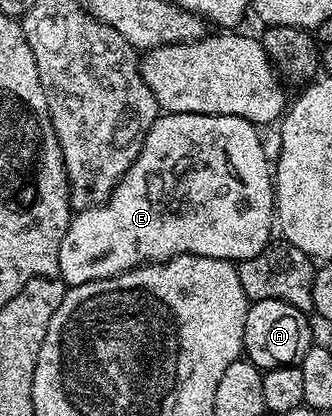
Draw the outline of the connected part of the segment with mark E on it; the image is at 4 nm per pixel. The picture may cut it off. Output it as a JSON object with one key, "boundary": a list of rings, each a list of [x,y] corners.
{"boundary":[[[185,112],[157,115],[154,123],[148,127],[148,133],[144,135],[140,153],[136,155],[123,178],[117,182],[115,190],[110,193],[107,200],[92,208],[81,208],[73,215],[72,222],[66,230],[66,238],[62,238],[62,246],[58,250],[59,279],[68,286],[84,284],[88,280],[110,278],[118,275],[119,272],[129,272],[132,268],[139,268],[142,264],[155,264],[182,254],[222,258],[233,262],[249,260],[262,254],[273,239],[272,232],[274,236],[274,168],[270,163],[270,152],[268,156],[263,142],[260,141],[260,132],[261,129],[257,125],[251,124],[246,118],[237,116],[214,118],[210,114],[186,114]]]}

